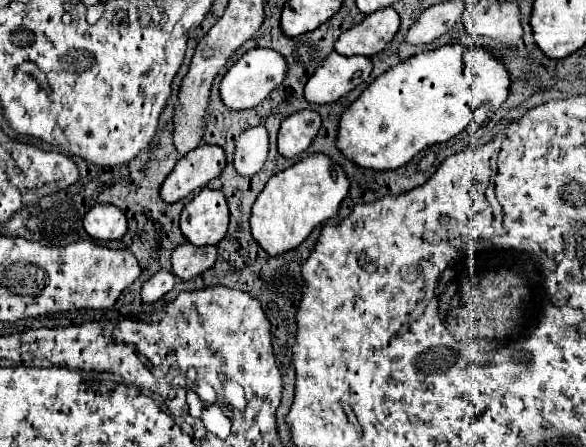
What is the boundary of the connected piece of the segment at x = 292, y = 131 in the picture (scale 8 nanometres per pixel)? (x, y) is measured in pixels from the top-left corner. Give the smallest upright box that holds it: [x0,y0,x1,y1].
[277,109,321,159]

